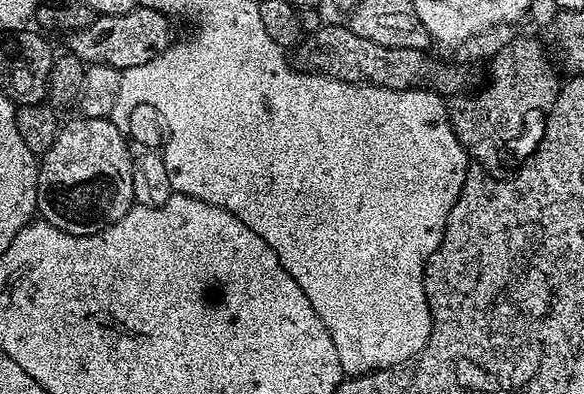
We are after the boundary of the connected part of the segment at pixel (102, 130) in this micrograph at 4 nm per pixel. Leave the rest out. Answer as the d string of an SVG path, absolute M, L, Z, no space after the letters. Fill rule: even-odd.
M76 116L62 125L55 144L40 155L37 214L75 237L91 236L119 220L134 206L133 160L126 135L109 118Z

